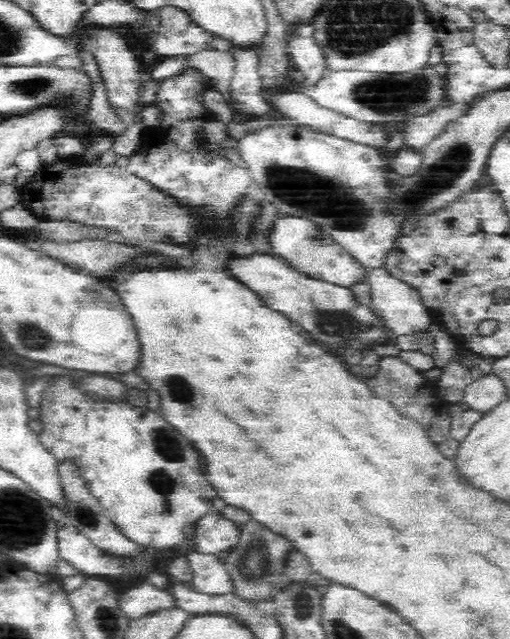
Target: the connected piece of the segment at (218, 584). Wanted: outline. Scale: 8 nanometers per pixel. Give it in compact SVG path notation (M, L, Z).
M195 551L186 555L186 561L193 573L193 580L189 585L195 594L237 596L232 577L216 555Z

